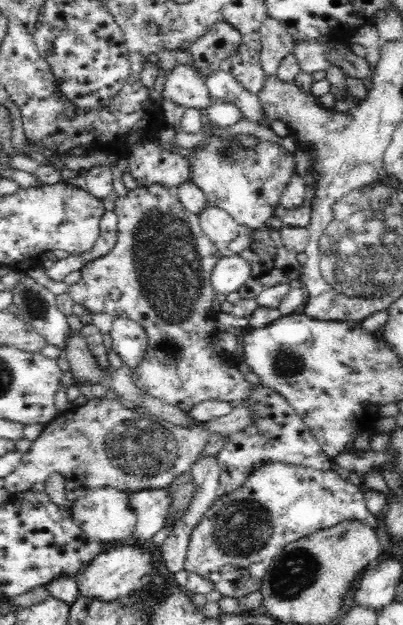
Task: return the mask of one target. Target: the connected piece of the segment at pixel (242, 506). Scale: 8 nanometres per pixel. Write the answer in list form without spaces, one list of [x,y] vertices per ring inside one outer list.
[[[266,461],[266,463],[261,464],[260,467],[248,474],[248,479],[246,479],[246,482],[240,489],[235,489],[229,494],[225,493],[223,496],[217,496],[212,502],[212,505],[206,509],[202,519],[196,524],[196,529],[193,529],[192,531],[185,557],[184,568],[212,581],[212,583],[214,583],[214,589],[220,591],[222,597],[235,597],[236,599],[240,599],[240,597],[244,597],[244,595],[248,595],[248,593],[252,593],[252,591],[261,589],[266,570],[273,561],[275,555],[279,551],[282,551],[286,545],[298,541],[298,539],[309,537],[318,531],[332,528],[333,525],[338,525],[340,521],[356,521],[356,519],[370,524],[374,531],[378,529],[378,519],[368,511],[367,505],[365,504],[364,488],[362,488],[361,485],[352,484],[349,480],[342,479],[337,471],[320,471],[295,464]]]

